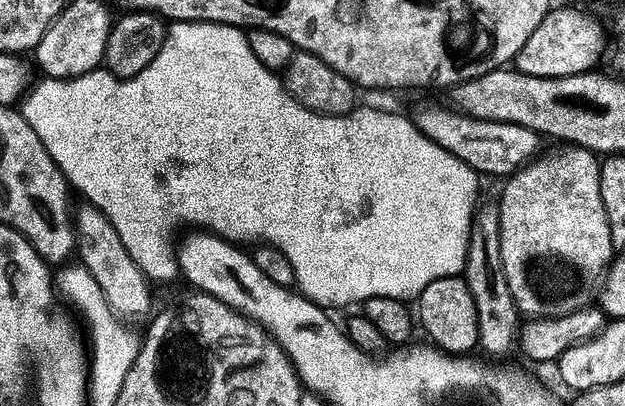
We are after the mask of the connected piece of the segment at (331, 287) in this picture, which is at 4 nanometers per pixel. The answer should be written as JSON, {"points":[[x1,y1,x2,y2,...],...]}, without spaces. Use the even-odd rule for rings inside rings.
{"points":[[178,23,175,24,176,39,180,42,180,47,184,51,176,51,172,55,172,59,161,58,159,62,152,63,144,72,135,76,133,79,120,79,119,76,113,74,111,70,101,69,92,71,88,75,83,75,77,79,49,79,45,78,44,83,40,83,30,94,23,100,22,113,26,117,26,121,30,121,30,129,34,129,34,133,38,133,38,137,42,137,42,145,46,145,46,149,50,153,50,157,54,157,54,161,60,167,60,172,68,179,69,184,77,192,81,191,85,195,87,202,103,213,110,221,110,225,114,225,114,229,118,229,118,237,122,237,122,245,126,245,126,253,130,253,130,257,134,257,134,261,142,269,142,273,153,284,172,283,175,279,181,278,180,265,178,262,178,251,172,247,172,238,176,235,176,230,179,227,192,227,188,229,203,229,205,232,220,236,221,239,228,240,229,243,237,245,248,245,244,243,254,243,253,245,267,245,280,250,286,257,289,258,290,264,293,265,294,273,296,274,296,284,301,295,307,298,310,302,323,309,331,309,330,307,352,307,363,305,369,299,374,297,390,297,391,299,399,299,401,301,416,301,419,300,420,294,426,289,426,285,434,285,434,281,439,279,454,279,465,274,465,267,468,261,468,247,471,245,471,233,473,216,477,212,478,200,476,194,480,191,480,183,478,175,475,171,469,168,463,161,456,159,446,149,440,148,430,141,417,129,415,122,408,121,404,127,404,119,400,115,391,115,388,111,375,111,372,107,361,106,349,112,347,115,328,116,320,115,318,112,304,108,295,97,285,87,285,80,281,78,275,71,268,71,266,65,255,56,254,49,251,48,249,36,245,34,239,27,227,27,226,25,214,25,213,23]]}

